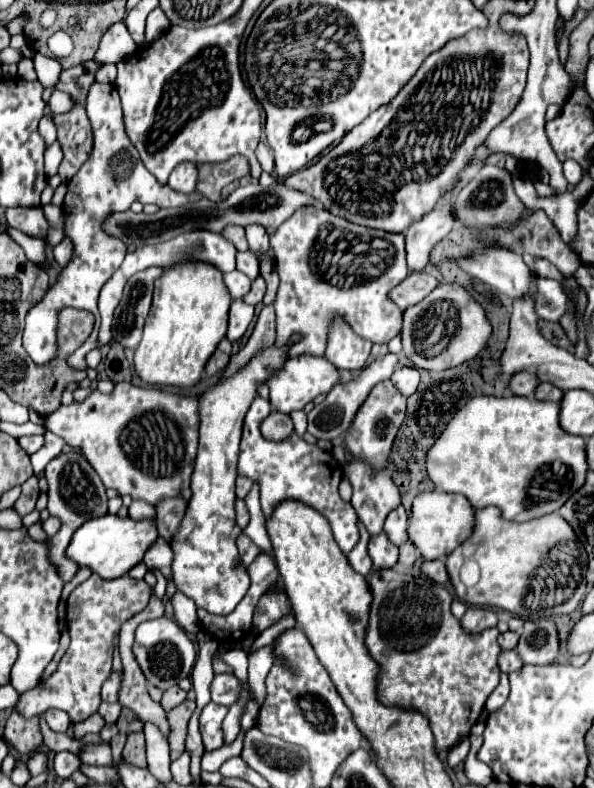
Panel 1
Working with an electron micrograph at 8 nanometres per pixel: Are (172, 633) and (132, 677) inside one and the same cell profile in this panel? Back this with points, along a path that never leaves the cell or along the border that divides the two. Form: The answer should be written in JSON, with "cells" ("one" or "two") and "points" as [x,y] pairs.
{"cells":"two","points":[[149,686],[147,678],[143,671],[141,671],[141,666],[137,663],[132,650],[133,643],[135,643],[135,634]]}

